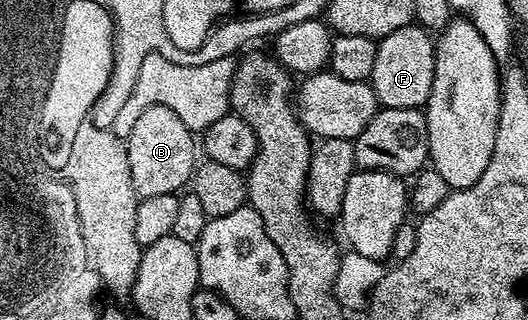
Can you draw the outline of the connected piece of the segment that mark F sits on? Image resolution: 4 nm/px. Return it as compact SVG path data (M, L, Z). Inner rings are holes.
M413 22L402 26L402 30L394 30L394 34L380 37L374 54L374 70L370 83L377 101L385 108L419 108L423 109L430 98L430 86L434 86L434 58L436 45L428 29Z

